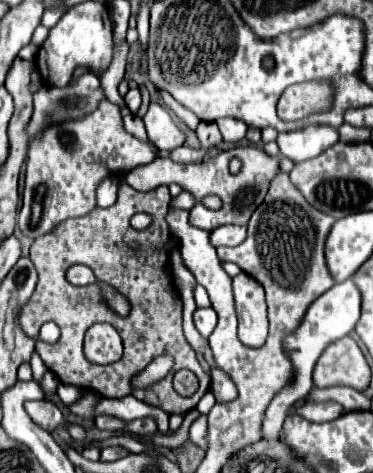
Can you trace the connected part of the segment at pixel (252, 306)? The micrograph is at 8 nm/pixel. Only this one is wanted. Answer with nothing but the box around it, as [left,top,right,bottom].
[232,275,268,347]

